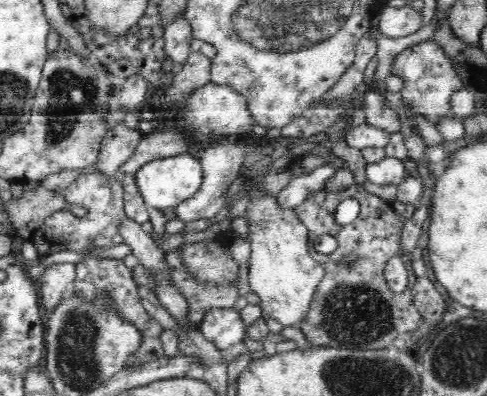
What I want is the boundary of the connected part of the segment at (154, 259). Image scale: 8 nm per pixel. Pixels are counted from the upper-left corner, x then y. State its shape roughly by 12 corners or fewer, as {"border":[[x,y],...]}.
{"border":[[126,220],[120,225],[123,242],[137,261],[161,268],[164,253],[141,225]]}

